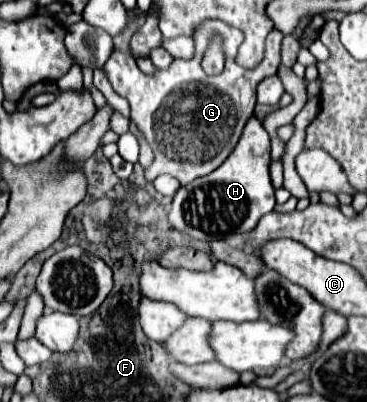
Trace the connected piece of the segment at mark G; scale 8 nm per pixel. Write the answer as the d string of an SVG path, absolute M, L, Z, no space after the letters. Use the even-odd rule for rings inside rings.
M217 19L203 21L197 27L197 31L193 33L195 55L191 59L173 59L173 63L169 65L169 69L157 69L153 75L145 75L135 65L135 59L133 59L131 53L123 53L123 51L113 51L111 53L111 57L103 65L103 71L105 71L107 79L109 79L109 83L113 85L113 89L121 97L125 97L129 101L129 105L131 105L131 119L135 119L135 123L139 125L139 129L143 131L145 139L149 141L149 145L151 145L151 149L155 153L155 159L153 159L151 167L145 169L145 179L147 181L155 181L155 177L167 173L167 175L173 175L181 185L187 185L193 179L209 175L211 171L215 171L229 157L229 153L235 149L235 145L237 145L237 141L241 137L241 131L243 131L247 119L253 115L253 109L255 109L255 87L257 87L257 83L261 79L265 79L265 77L277 73L281 39L283 39L281 31L271 31L267 35L263 61L255 69L245 69L245 67L241 67L241 65L235 63L235 55L237 55L237 49L241 45L241 41L243 41L243 33L239 29L235 29L235 27L229 27L223 21L217 21ZM215 33L223 35L227 61L225 61L225 73L221 73L217 77L209 77L201 69L201 57L203 57L203 51L207 47L209 37L215 35ZM157 111L171 111L171 117L167 117L165 121L157 121Z

